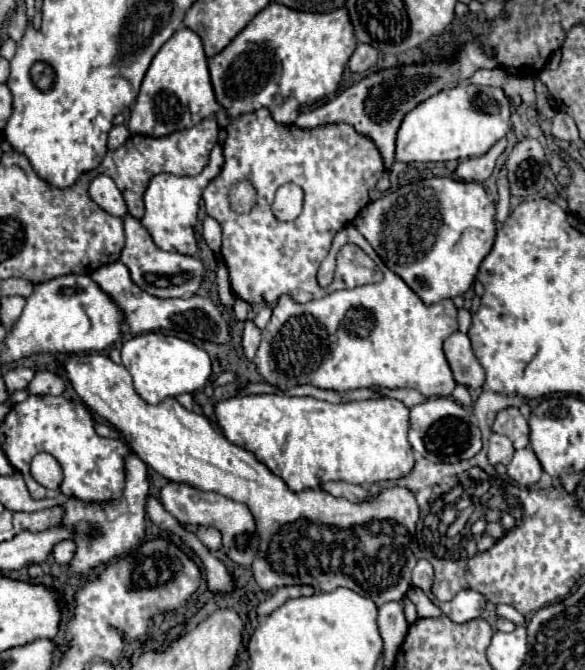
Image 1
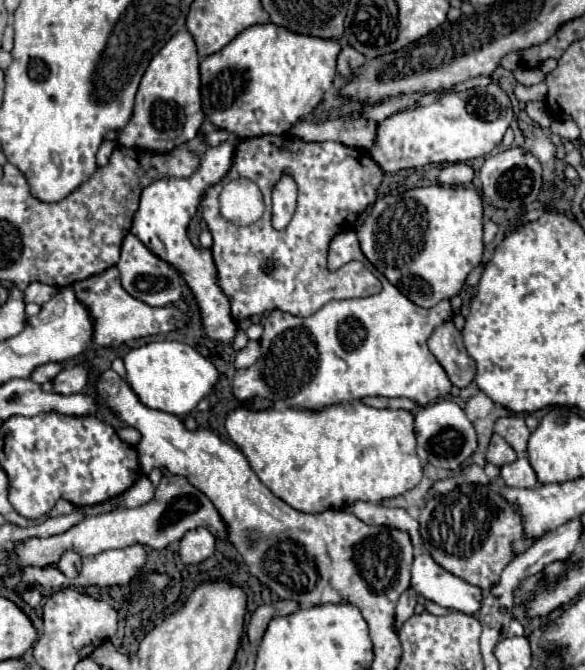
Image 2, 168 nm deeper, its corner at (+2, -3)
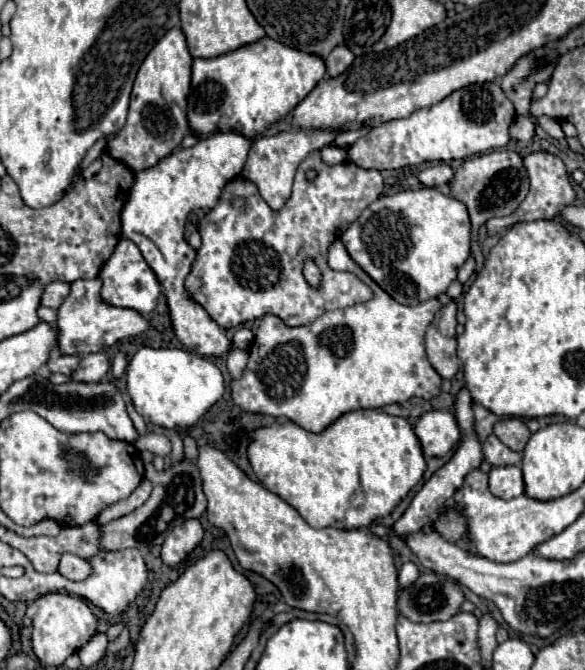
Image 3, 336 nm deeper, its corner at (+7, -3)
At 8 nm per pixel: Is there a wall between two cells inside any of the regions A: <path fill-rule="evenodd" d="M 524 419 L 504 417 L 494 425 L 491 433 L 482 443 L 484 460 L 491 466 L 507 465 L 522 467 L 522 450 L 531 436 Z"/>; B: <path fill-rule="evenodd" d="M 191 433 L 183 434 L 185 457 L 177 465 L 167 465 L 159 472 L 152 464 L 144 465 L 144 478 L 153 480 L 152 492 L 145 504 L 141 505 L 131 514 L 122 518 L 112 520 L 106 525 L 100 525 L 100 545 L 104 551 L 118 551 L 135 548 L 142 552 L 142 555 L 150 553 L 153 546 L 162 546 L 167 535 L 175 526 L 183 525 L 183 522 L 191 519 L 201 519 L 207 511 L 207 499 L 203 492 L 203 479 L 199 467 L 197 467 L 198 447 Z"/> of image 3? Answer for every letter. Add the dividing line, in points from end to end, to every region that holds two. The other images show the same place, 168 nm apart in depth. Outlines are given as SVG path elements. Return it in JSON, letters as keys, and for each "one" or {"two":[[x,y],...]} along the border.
{"A":{"two":[[494,432],[510,449],[521,453]]},"B":"one"}

